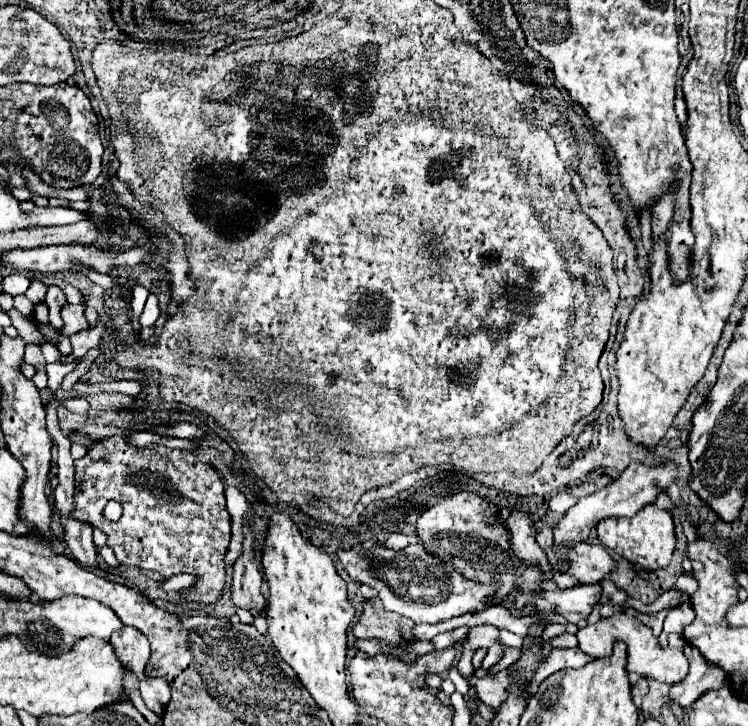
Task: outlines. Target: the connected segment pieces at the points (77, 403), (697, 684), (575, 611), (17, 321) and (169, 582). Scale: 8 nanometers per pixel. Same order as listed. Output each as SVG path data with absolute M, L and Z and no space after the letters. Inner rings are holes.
M71 397L61 402L66 408L73 408L73 412L84 414L89 408L89 404L84 398Z
M688 643L684 647L684 655L690 661L690 673L682 683L672 685L670 693L668 693L668 697L672 701L676 701L682 709L690 707L702 693L706 693L710 689L720 689L724 683L726 685L730 683L726 673L720 667L704 661L704 657L700 655L700 651L694 645Z
M600 583L596 585L576 585L572 589L540 589L538 597L552 603L554 613L566 617L570 623L586 619L596 605L600 605Z
M12 309L12 311L8 311L8 317L12 319L12 325L16 327L18 335L20 335L26 343L36 343L36 345L46 343L46 337L44 337L44 335L42 335L34 325L30 325L28 319L26 319L20 311Z
M180 573L180 575L174 575L172 579L166 579L166 581L160 581L160 589L162 591L182 591L182 589L188 589L194 585L194 575L188 575L188 573Z

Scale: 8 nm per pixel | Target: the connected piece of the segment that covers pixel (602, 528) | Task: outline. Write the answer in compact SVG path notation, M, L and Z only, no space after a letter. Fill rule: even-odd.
M646 505L640 509L634 517L624 519L602 519L598 525L598 539L604 547L616 551L620 557L628 559L634 565L640 565L644 571L658 571L664 569L670 563L670 557L674 553L676 537L674 537L674 521L670 511L658 509L656 505Z

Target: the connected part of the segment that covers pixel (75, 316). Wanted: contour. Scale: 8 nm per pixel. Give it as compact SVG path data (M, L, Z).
M64 305L62 307L62 321L64 321L64 329L58 331L60 335L70 337L70 335L86 329L84 307L82 305Z

